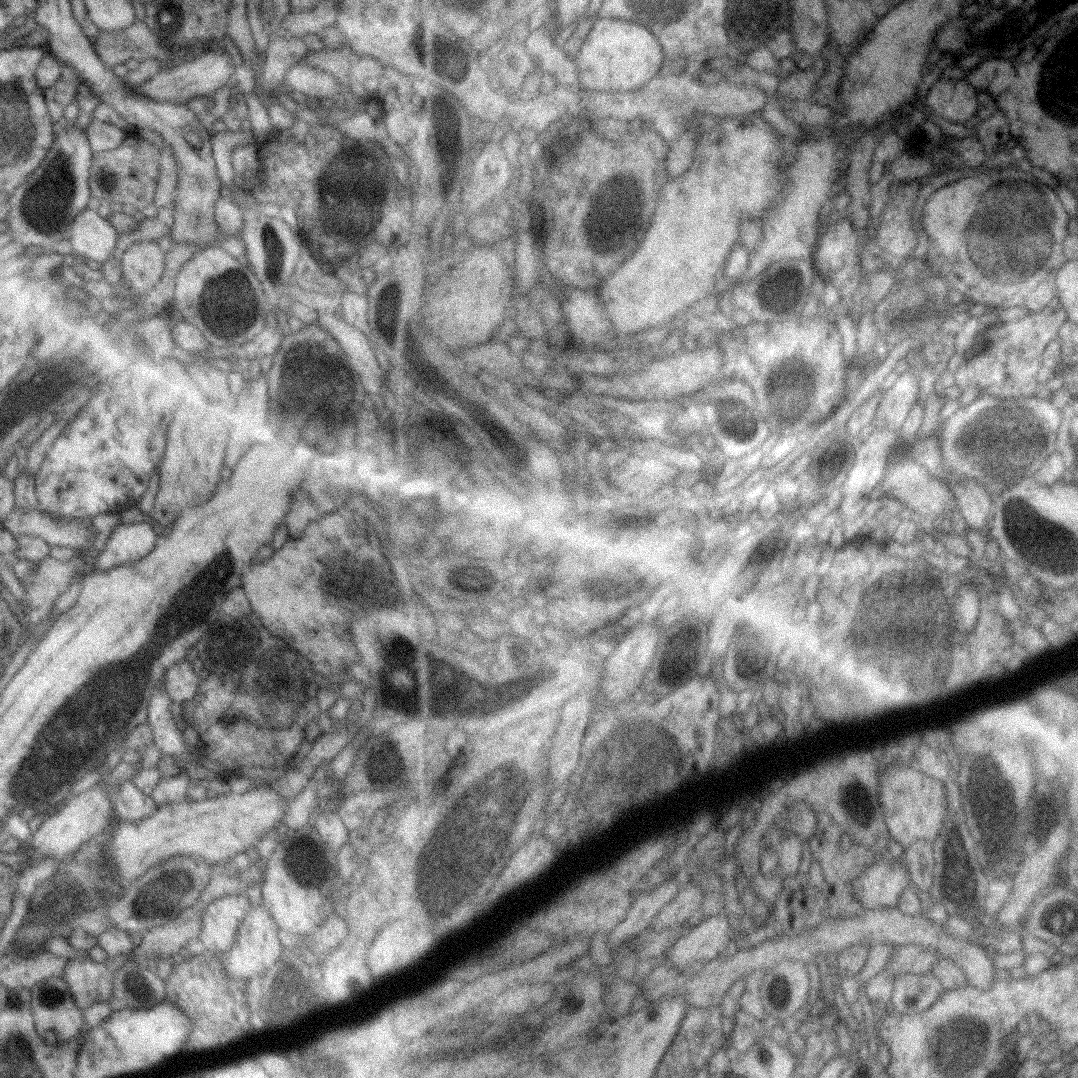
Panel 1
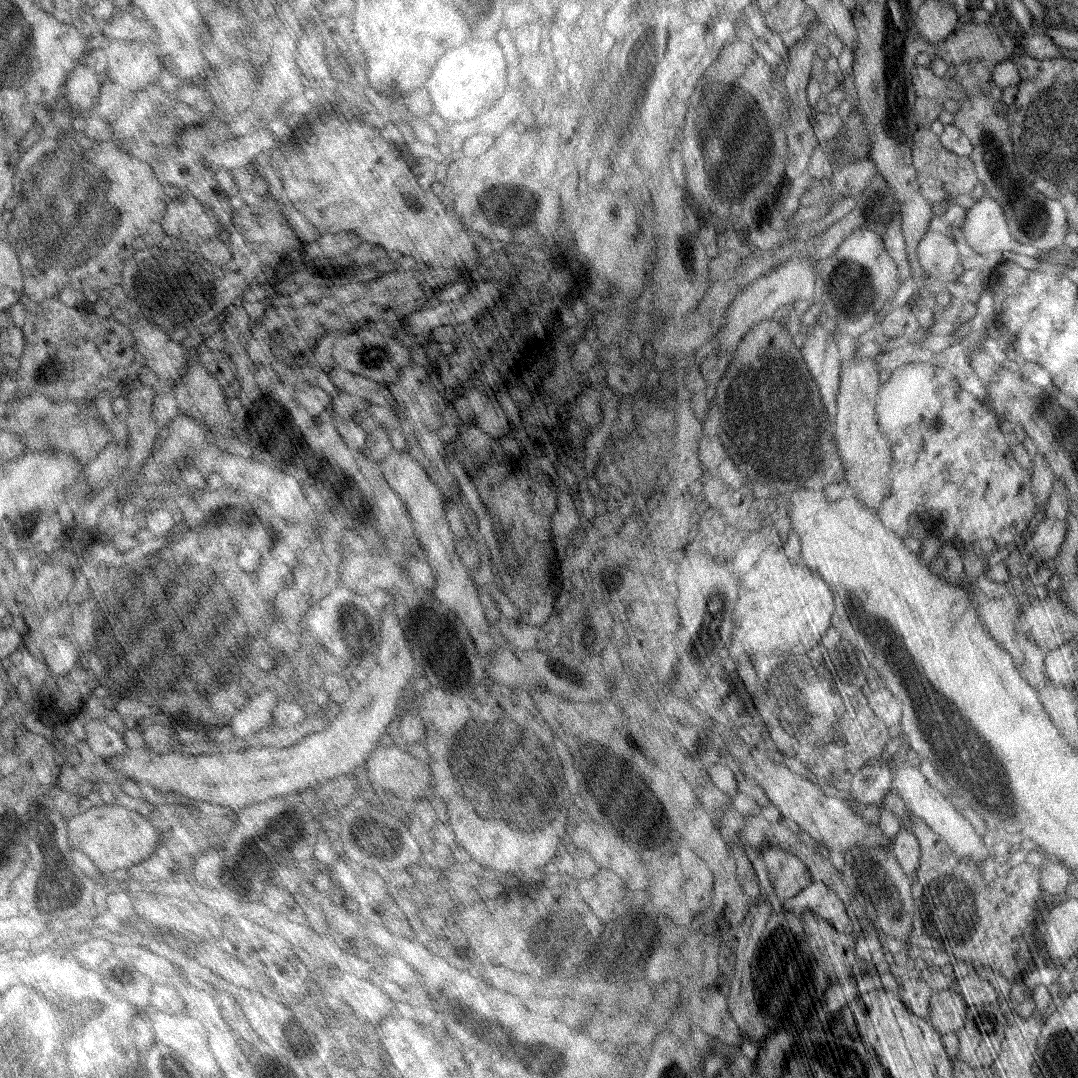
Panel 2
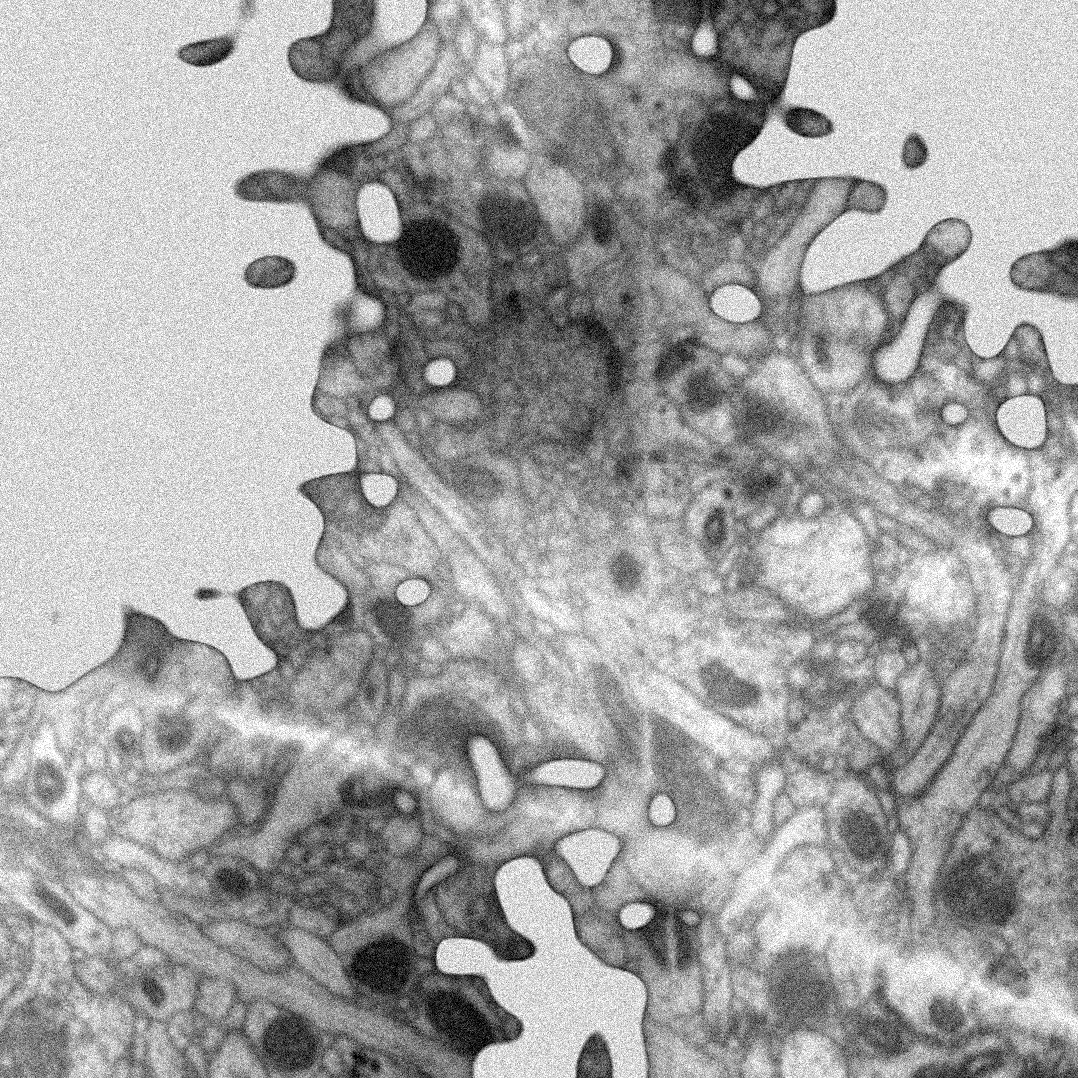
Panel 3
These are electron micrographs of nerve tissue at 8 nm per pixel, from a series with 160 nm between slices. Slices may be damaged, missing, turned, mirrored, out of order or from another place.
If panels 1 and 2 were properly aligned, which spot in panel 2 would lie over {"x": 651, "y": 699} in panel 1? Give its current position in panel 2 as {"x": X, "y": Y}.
{"x": 485, "y": 703}

